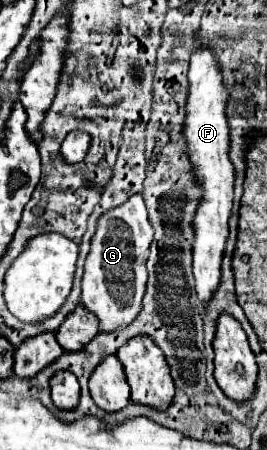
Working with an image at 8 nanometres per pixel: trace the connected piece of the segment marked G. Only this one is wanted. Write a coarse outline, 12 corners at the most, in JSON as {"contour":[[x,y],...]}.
{"contour":[[139,194],[99,218],[81,304],[99,332],[141,312],[153,226]]}

